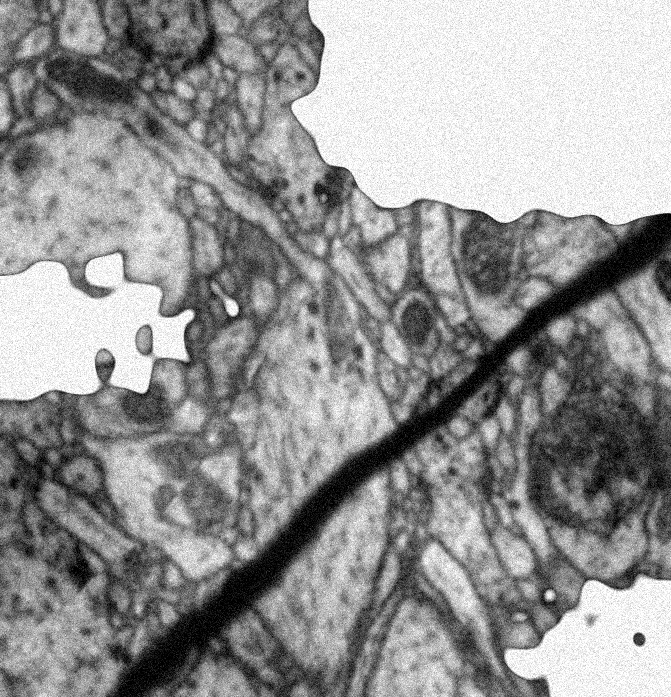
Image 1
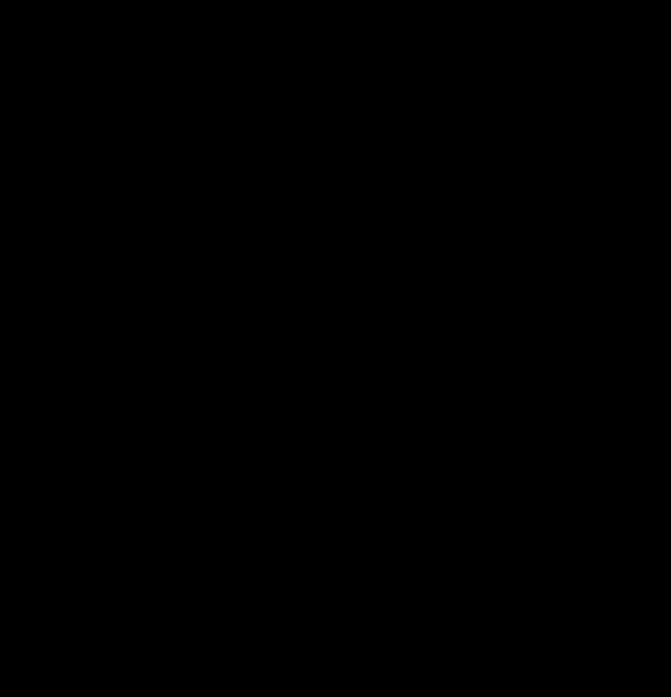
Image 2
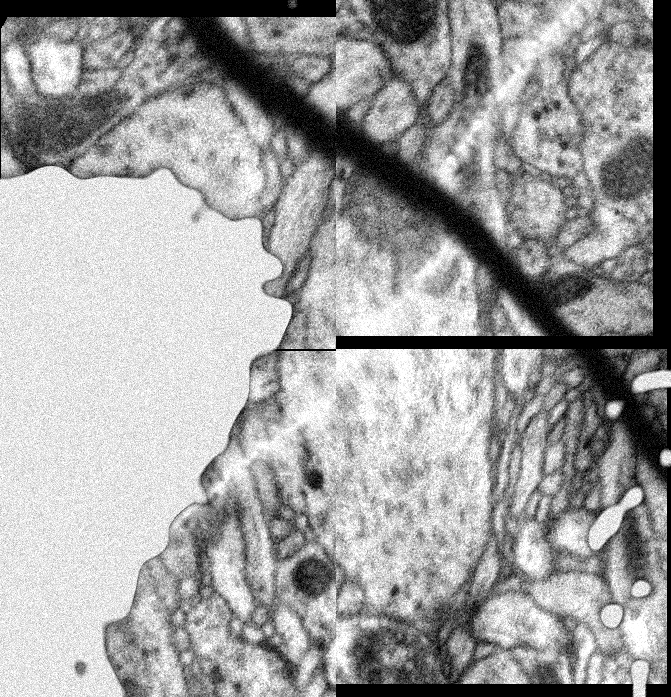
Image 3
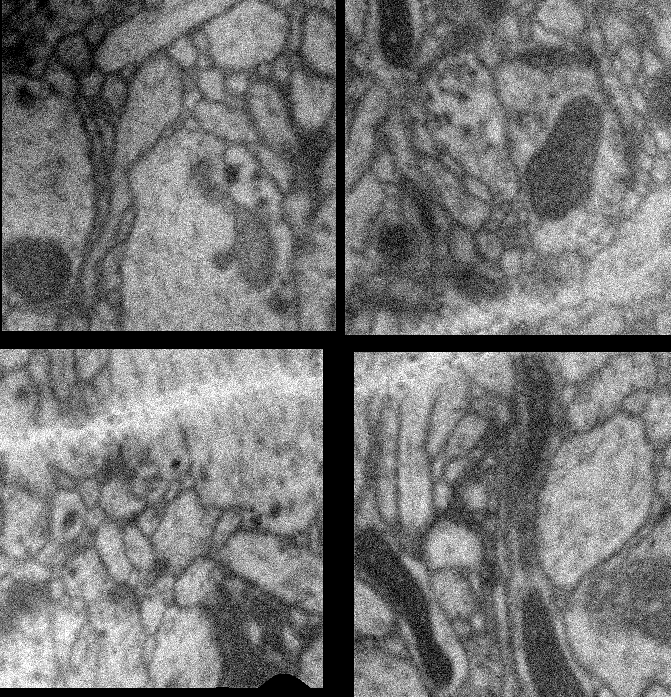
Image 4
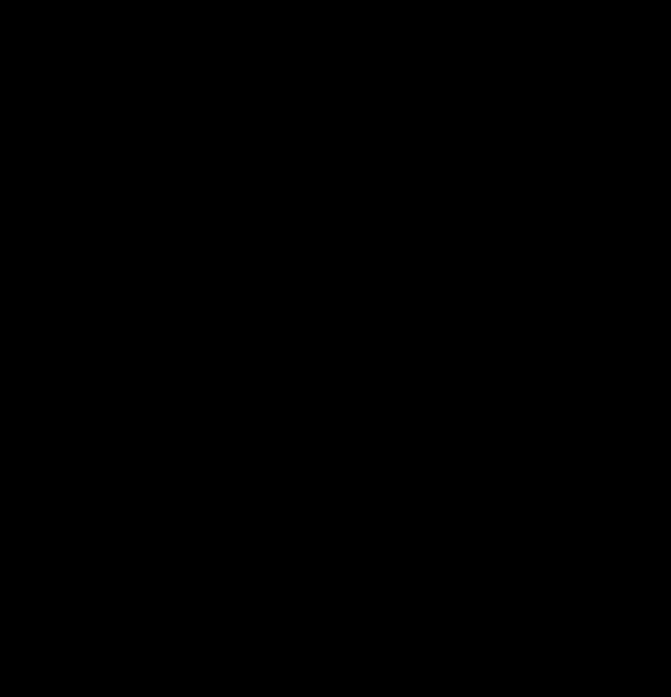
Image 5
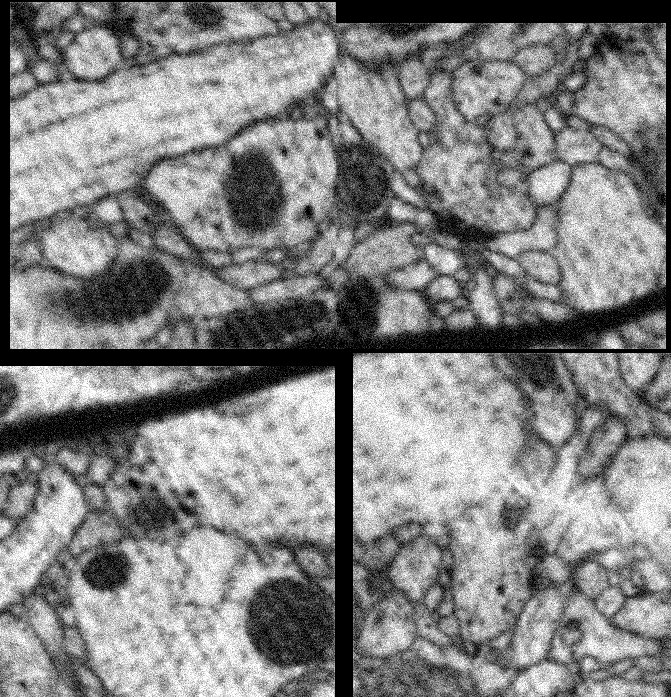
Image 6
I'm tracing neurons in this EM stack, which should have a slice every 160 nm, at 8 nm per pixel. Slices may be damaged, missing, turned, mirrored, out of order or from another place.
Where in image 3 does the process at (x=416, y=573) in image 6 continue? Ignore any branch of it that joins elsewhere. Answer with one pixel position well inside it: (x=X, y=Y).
(x=261, y=385)

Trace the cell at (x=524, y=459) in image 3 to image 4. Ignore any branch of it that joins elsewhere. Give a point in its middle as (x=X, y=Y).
(x=451, y=406)

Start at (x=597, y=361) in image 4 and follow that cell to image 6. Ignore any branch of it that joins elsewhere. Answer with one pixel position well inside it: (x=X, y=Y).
(x=416, y=275)

